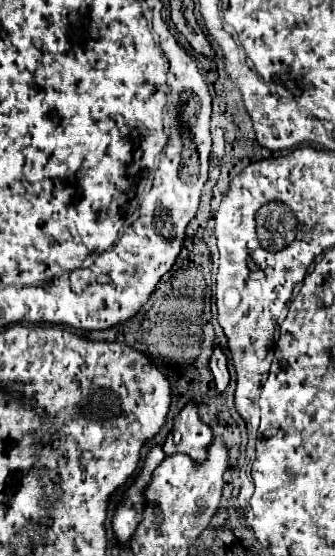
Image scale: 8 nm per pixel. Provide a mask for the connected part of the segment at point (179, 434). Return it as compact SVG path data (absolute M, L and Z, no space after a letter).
M188 404L174 420L174 432L164 442L164 454L188 454L196 464L208 458L208 446L212 442L212 430L198 418L198 406Z

